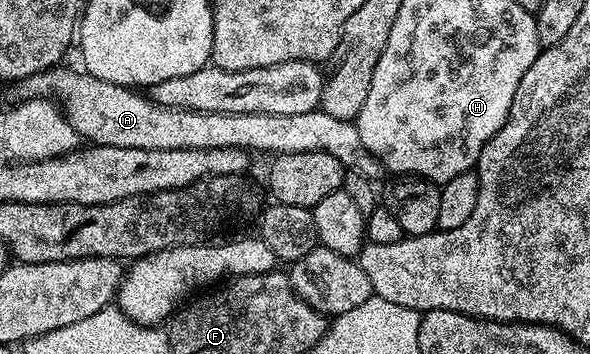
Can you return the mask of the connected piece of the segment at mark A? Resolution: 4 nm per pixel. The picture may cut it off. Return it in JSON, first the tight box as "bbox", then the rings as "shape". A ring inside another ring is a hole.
{"bbox":[16,68,383,180],"shape":[[[54,68],[38,74],[27,76],[22,82],[16,83],[17,98],[47,98],[58,103],[65,112],[65,118],[75,128],[80,139],[94,146],[114,146],[115,148],[147,148],[148,150],[174,150],[187,148],[239,148],[256,152],[262,150],[268,156],[294,154],[295,152],[327,152],[327,156],[335,156],[339,164],[350,171],[362,174],[374,180],[383,174],[381,161],[367,148],[363,148],[363,140],[359,140],[359,132],[353,122],[335,120],[335,116],[327,116],[323,109],[298,114],[260,114],[259,112],[195,112],[183,108],[167,108],[153,101],[152,97],[143,95],[136,89],[127,86],[116,86],[110,82],[99,80],[80,69],[61,70]]]}

